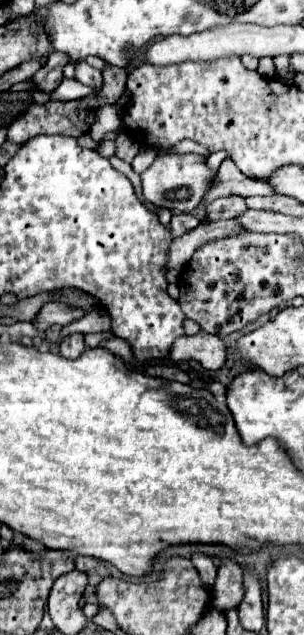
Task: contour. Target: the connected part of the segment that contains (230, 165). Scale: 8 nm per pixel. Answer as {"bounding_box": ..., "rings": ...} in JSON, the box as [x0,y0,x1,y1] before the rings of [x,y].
{"bounding_box":[204,158,274,204],"rings":[[[224,158],[220,168],[218,168],[218,182],[216,186],[208,192],[204,204],[222,198],[222,196],[230,196],[230,194],[238,194],[238,196],[264,196],[264,194],[274,194],[274,190],[260,180],[252,180],[246,178],[236,164],[230,158]]]}

